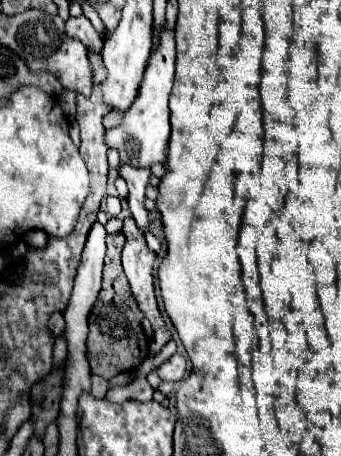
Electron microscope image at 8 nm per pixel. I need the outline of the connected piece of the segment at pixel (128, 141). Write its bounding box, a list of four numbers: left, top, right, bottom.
[106,28,174,168]

